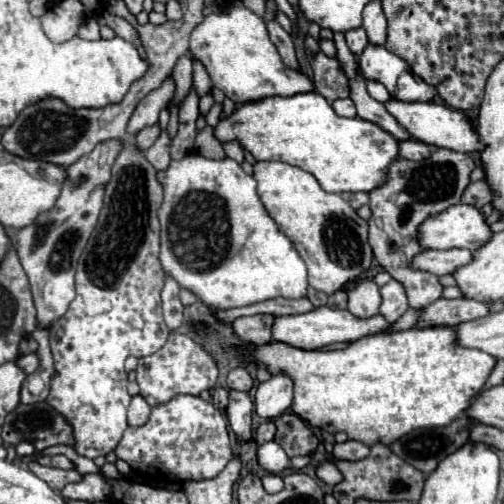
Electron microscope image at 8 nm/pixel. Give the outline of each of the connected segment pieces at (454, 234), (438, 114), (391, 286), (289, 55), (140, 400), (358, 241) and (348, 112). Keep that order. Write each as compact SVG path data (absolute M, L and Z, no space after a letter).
M455 204L425 220L419 228L419 242L425 248L467 248L477 250L493 238L493 232L479 208Z
M389 100L385 104L389 114L395 116L395 120L419 142L449 148L455 152L481 152L485 146L479 142L477 132L473 124L469 122L467 114L463 110L455 110L443 102L401 102L401 100Z
M389 280L385 286L381 286L381 296L383 296L383 304L379 306L379 314L389 322L393 324L395 320L399 320L405 310L409 308L407 306L407 296L405 296L405 290L399 282L395 280Z
M271 20L267 22L267 32L269 32L269 38L271 42L277 46L283 62L289 66L289 68L299 68L297 64L297 58L295 58L295 48L293 48L293 40L289 36L289 32L285 32L277 20Z
M139 394L133 396L131 406L129 406L129 412L127 412L127 422L129 422L129 426L141 426L141 424L145 424L147 418L149 418L149 412L151 412L151 408L149 408L149 404L145 402L145 398L139 396Z
M257 162L253 168L255 168L253 176L257 180L257 192L265 210L281 226L281 230L291 238L293 246L297 248L297 252L307 264L309 286L331 296L339 290L345 290L349 282L357 282L361 274L367 268L371 268L373 254L371 254L371 246L367 244L367 222L359 218L357 212L339 194L325 192L319 186L319 182L313 178L313 174L285 162Z
M345 98L345 100L335 100L331 104L335 108L335 114L337 116L345 116L345 118L355 118L357 112L355 112L355 104L351 98Z

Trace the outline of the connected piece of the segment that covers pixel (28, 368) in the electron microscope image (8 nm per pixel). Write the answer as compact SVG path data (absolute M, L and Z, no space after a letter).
M33 352L33 354L25 354L25 356L19 356L17 364L19 364L27 374L31 374L31 372L35 372L37 366L39 366L39 356L37 356L35 352Z

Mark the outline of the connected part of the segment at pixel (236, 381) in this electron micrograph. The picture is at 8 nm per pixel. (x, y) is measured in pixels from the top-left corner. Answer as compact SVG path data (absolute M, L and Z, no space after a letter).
M239 366L239 368L233 368L227 376L227 384L231 390L243 390L243 392L249 392L253 388L253 378L251 374L247 372L247 368Z

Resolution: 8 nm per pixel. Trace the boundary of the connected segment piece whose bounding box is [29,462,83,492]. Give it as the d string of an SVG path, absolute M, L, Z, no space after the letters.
M37 462L29 464L29 470L39 476L41 480L45 480L55 492L59 492L65 484L69 482L79 482L83 476L77 470L61 470L61 468L47 468L47 466L39 466Z

